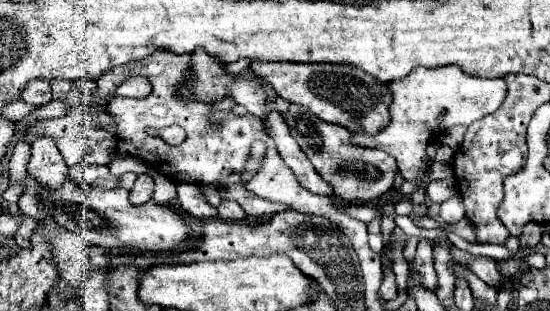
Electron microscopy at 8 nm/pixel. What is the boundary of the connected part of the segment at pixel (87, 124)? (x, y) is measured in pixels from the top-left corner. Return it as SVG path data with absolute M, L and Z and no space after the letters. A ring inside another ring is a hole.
M158 49L152 57L144 61L134 61L108 73L96 81L96 89L88 93L94 103L76 103L66 111L66 115L46 121L36 121L24 129L22 141L32 143L36 137L52 137L60 149L68 167L74 165L110 165L114 157L136 157L150 167L168 173L178 183L194 185L214 185L224 189L242 183L240 171L250 155L250 145L256 139L270 139L264 133L264 125L254 115L234 115L230 111L212 111L212 103L204 101L184 101L178 91L180 85L192 73L190 53L168 53L168 49ZM142 75L150 81L152 93L144 99L132 97L112 97L114 89L128 77ZM214 121L224 121L214 127ZM168 125L180 125L186 131L186 141L178 147L170 147L158 131Z

